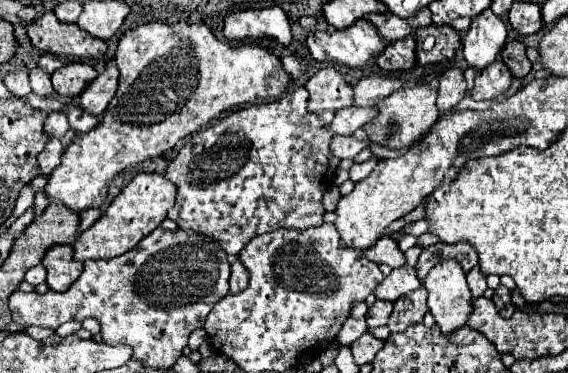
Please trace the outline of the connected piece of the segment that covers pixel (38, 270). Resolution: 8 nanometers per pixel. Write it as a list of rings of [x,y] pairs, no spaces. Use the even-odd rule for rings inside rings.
[[[40,264],[40,266],[34,266],[34,268],[30,268],[30,270],[26,272],[26,278],[24,278],[24,280],[30,282],[32,286],[38,286],[38,284],[46,282],[46,270],[42,268],[42,264]]]

